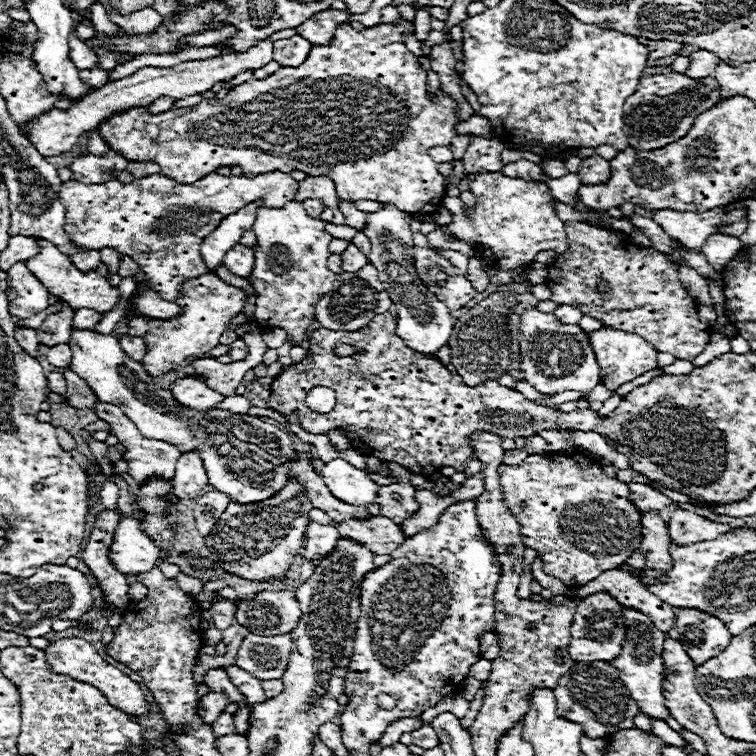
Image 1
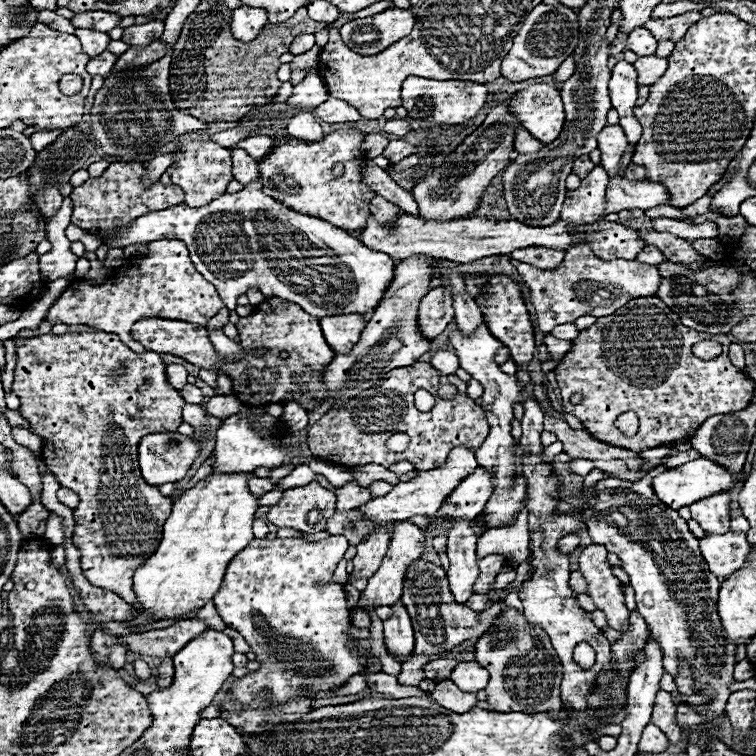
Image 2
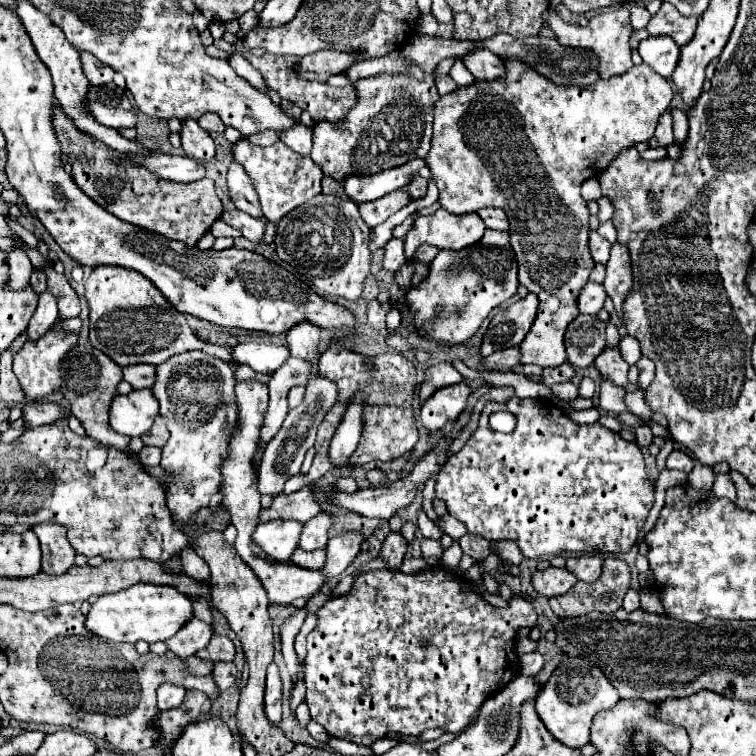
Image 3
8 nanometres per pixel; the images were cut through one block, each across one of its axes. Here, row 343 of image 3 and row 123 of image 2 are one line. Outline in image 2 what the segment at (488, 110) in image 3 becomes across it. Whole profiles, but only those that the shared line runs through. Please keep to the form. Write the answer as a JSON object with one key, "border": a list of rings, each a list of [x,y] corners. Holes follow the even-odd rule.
{"border":[[[532,84],[520,90],[512,98],[512,112],[542,144],[550,144],[562,132],[564,108],[558,90],[550,84]]]}

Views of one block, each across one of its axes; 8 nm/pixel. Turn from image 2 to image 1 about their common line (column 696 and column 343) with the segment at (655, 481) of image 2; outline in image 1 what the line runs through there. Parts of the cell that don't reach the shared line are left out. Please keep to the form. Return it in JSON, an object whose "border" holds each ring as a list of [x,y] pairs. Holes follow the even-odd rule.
{"border":[[[342,458],[326,462],[322,468],[322,480],[336,498],[346,500],[348,504],[372,504],[378,494],[376,482],[364,470],[354,468]]]}

